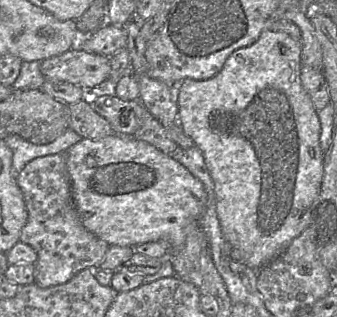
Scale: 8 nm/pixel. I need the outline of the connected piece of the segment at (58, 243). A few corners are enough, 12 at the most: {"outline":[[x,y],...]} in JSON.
{"outline":[[67,152],[16,176],[35,283],[65,284],[109,249],[81,222]]}

